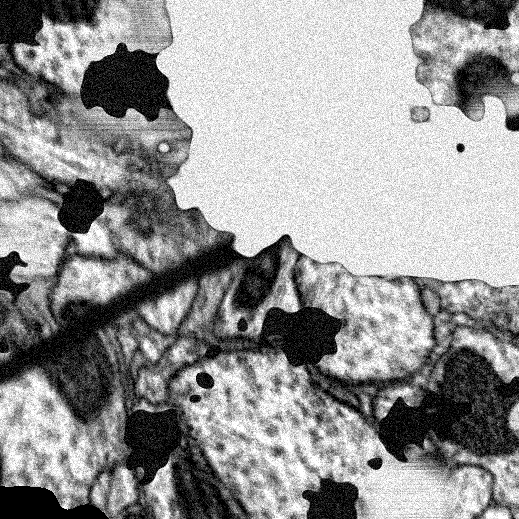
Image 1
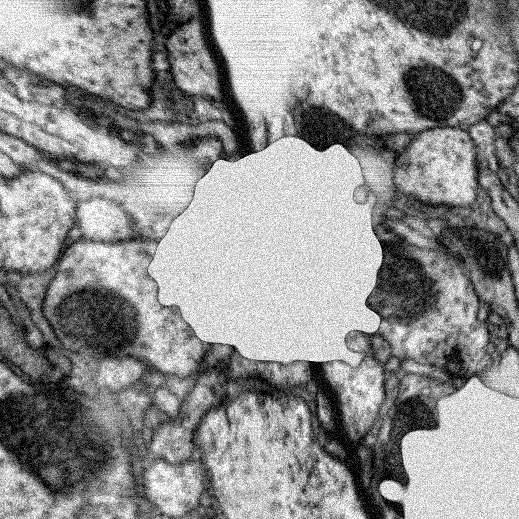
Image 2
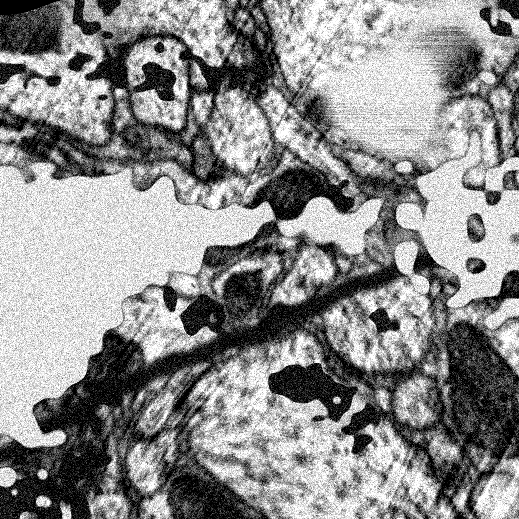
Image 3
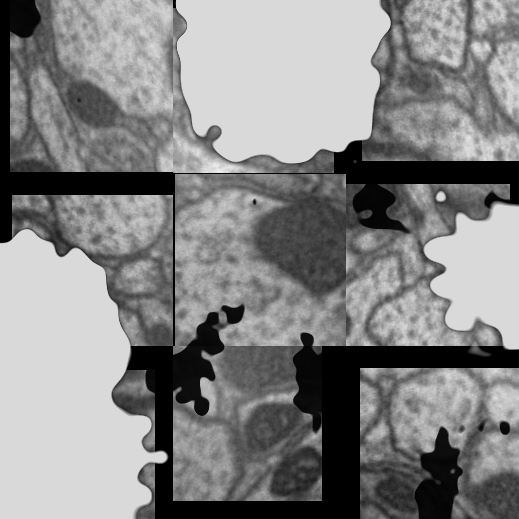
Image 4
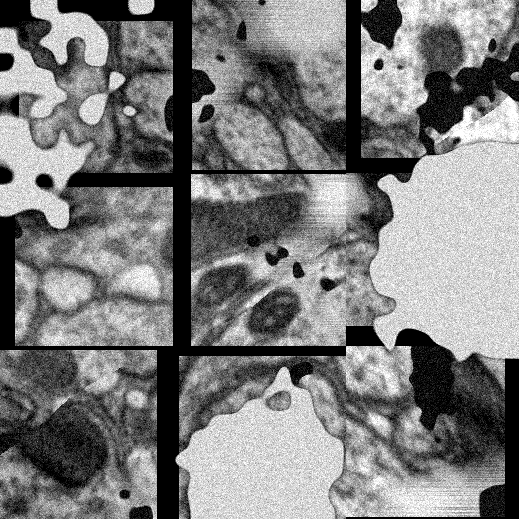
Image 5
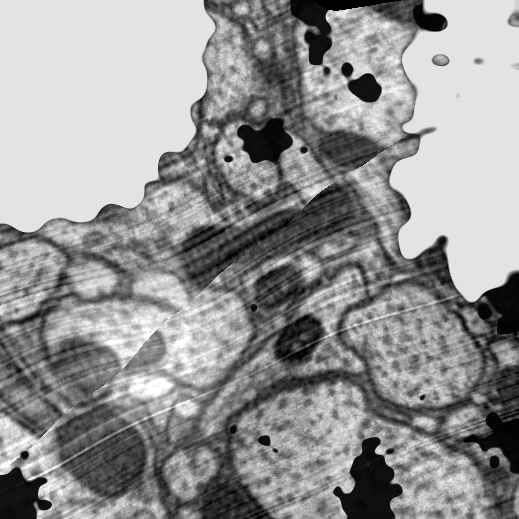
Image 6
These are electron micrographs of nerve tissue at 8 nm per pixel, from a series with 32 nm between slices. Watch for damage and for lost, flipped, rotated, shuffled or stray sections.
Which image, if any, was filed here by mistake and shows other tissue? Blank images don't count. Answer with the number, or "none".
none

